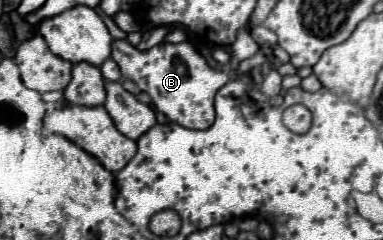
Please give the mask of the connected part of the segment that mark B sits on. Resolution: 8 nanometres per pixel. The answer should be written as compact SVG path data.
M128 40L112 42L112 60L120 66L122 76L136 82L142 92L152 98L152 104L168 120L186 128L206 130L214 122L214 94L230 80L224 70L208 66L206 58L190 42L170 44L162 42L150 50L140 52Z

